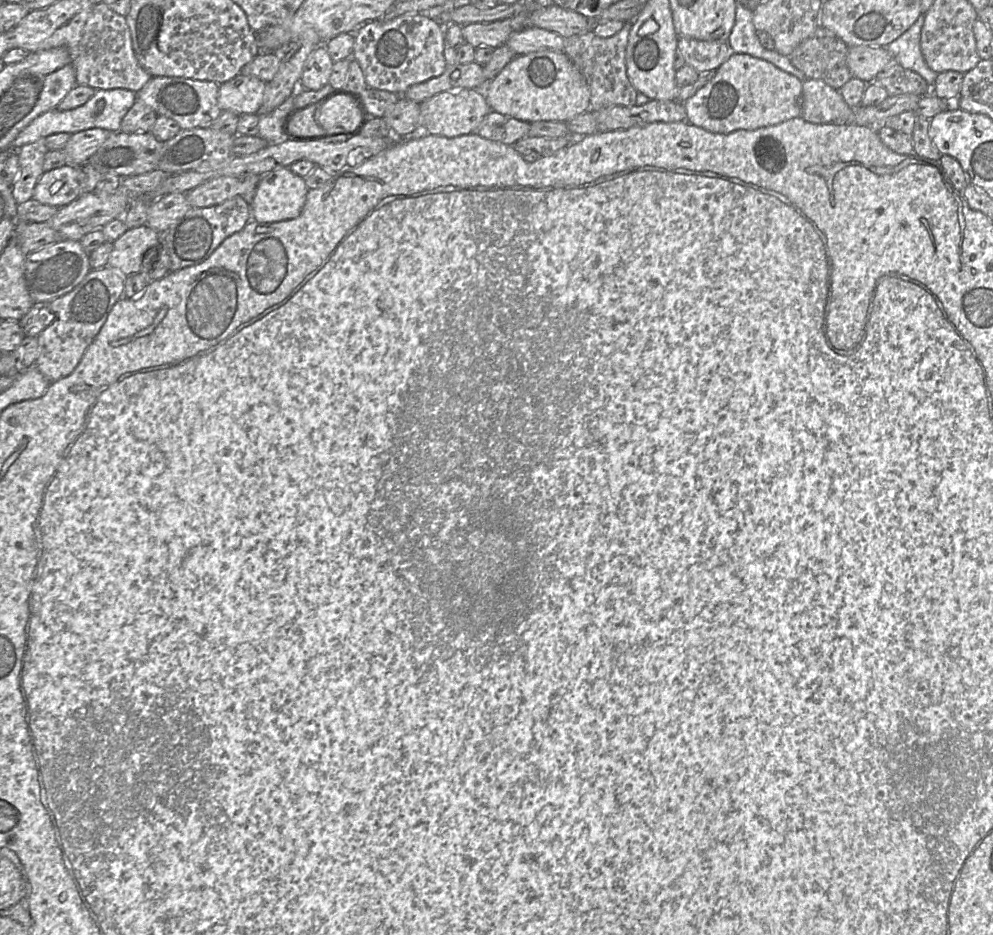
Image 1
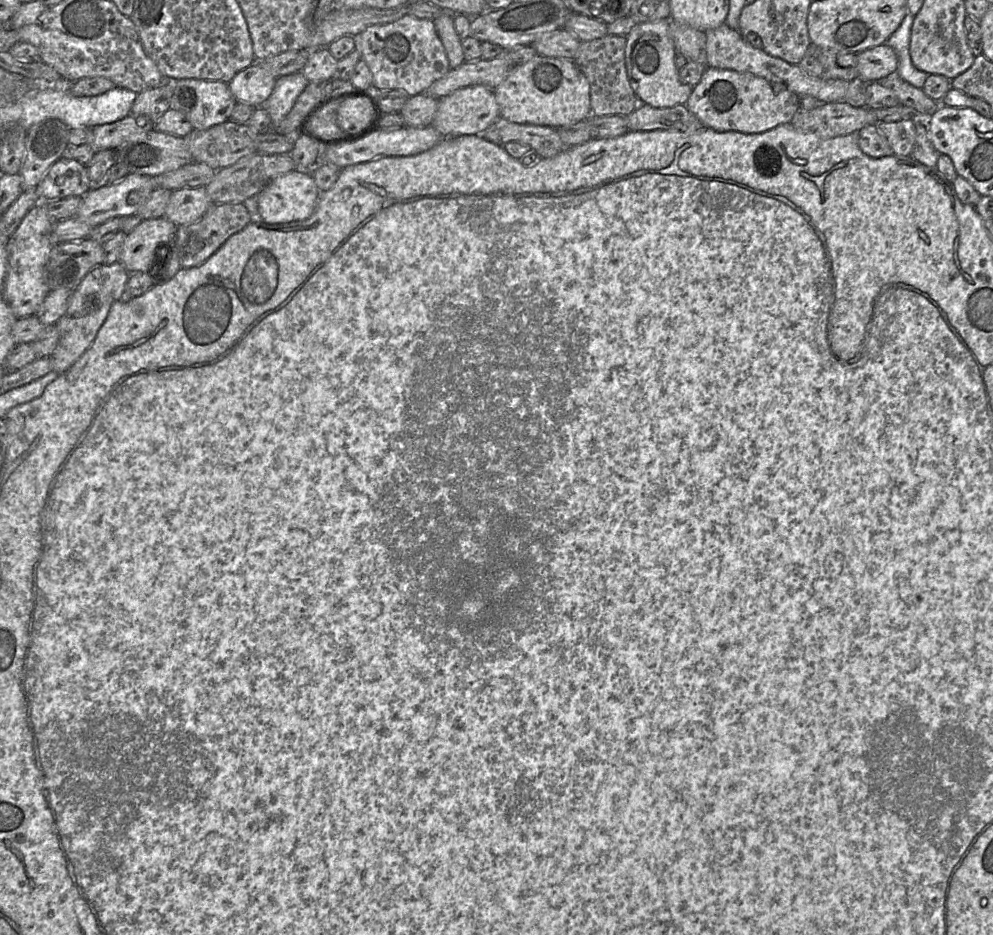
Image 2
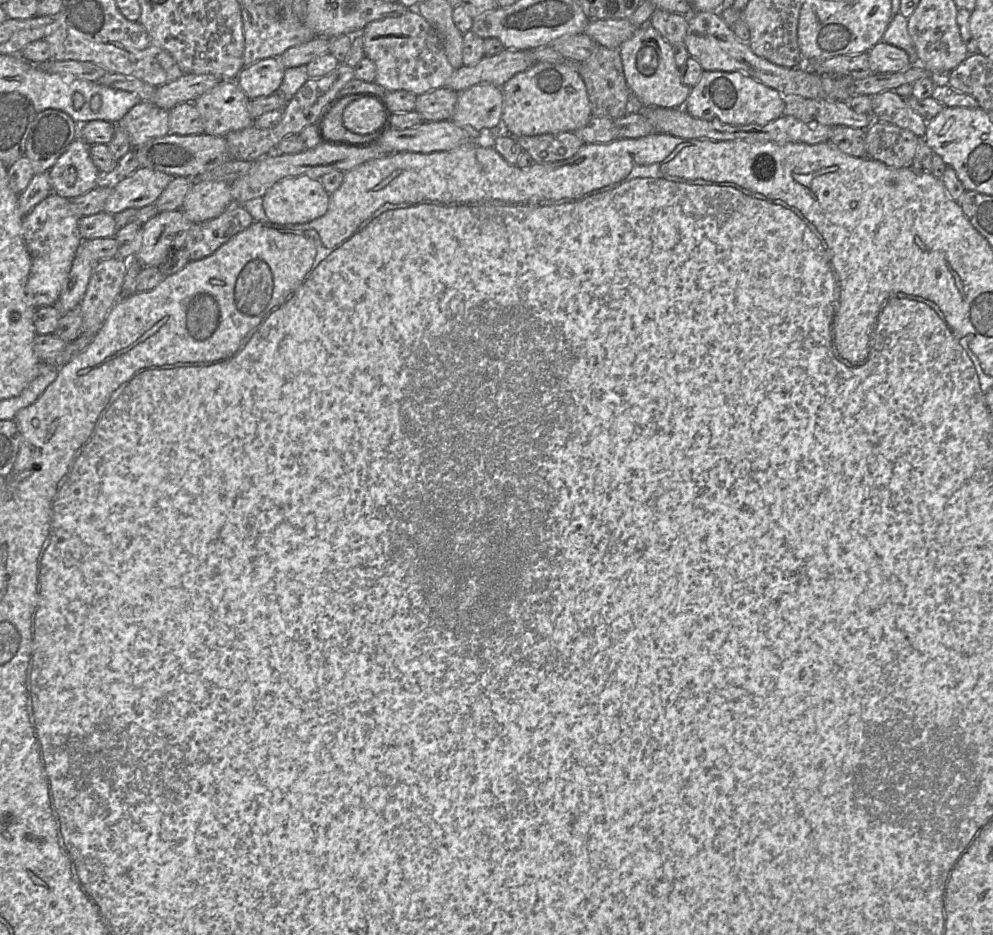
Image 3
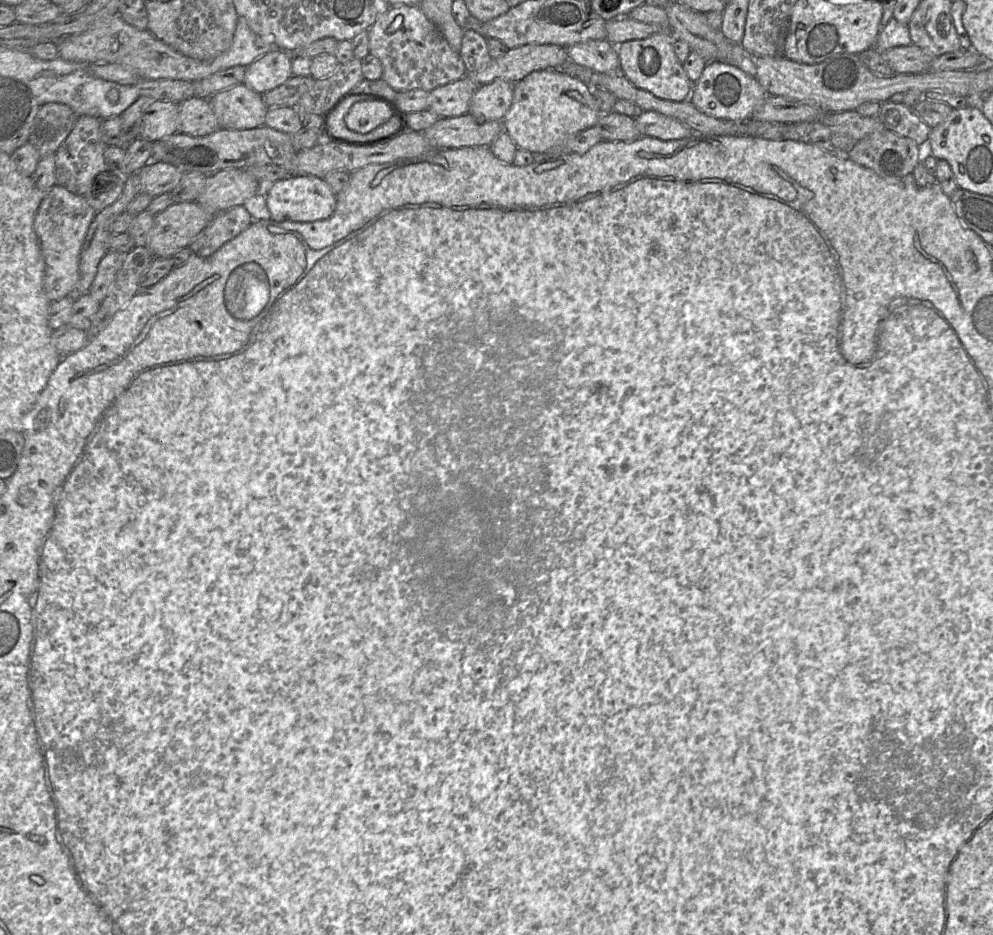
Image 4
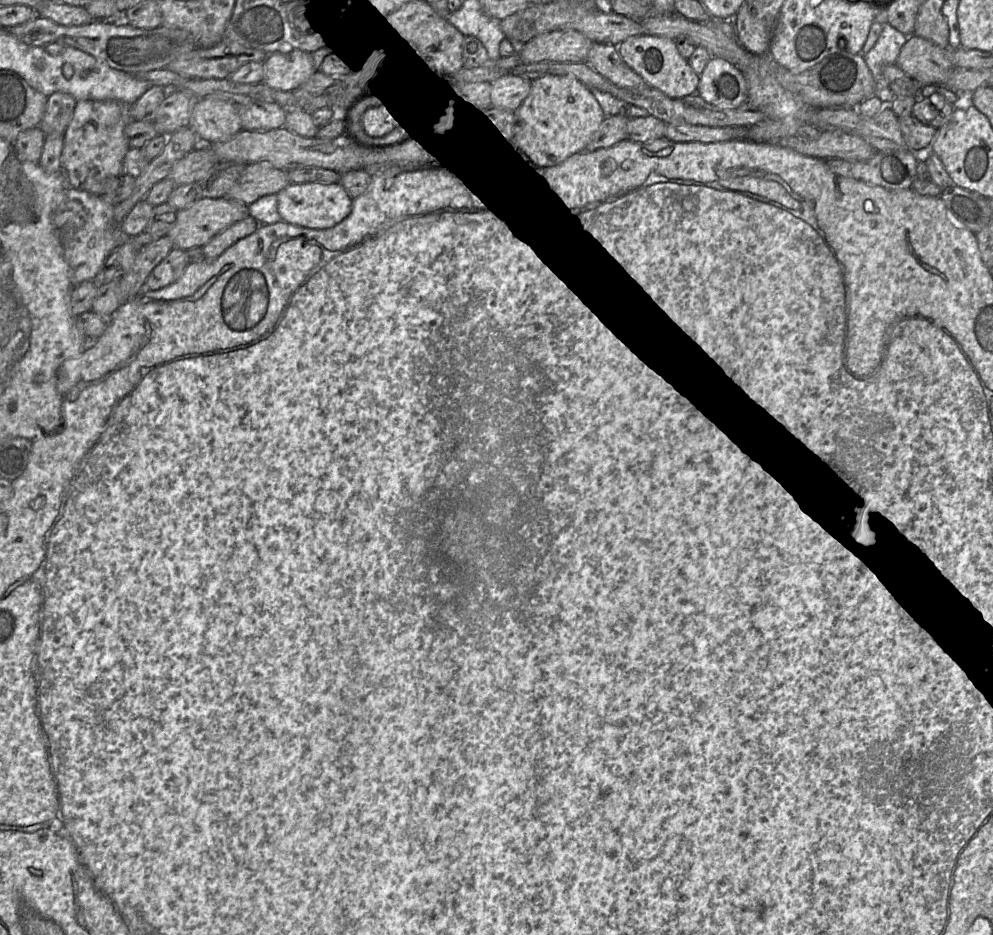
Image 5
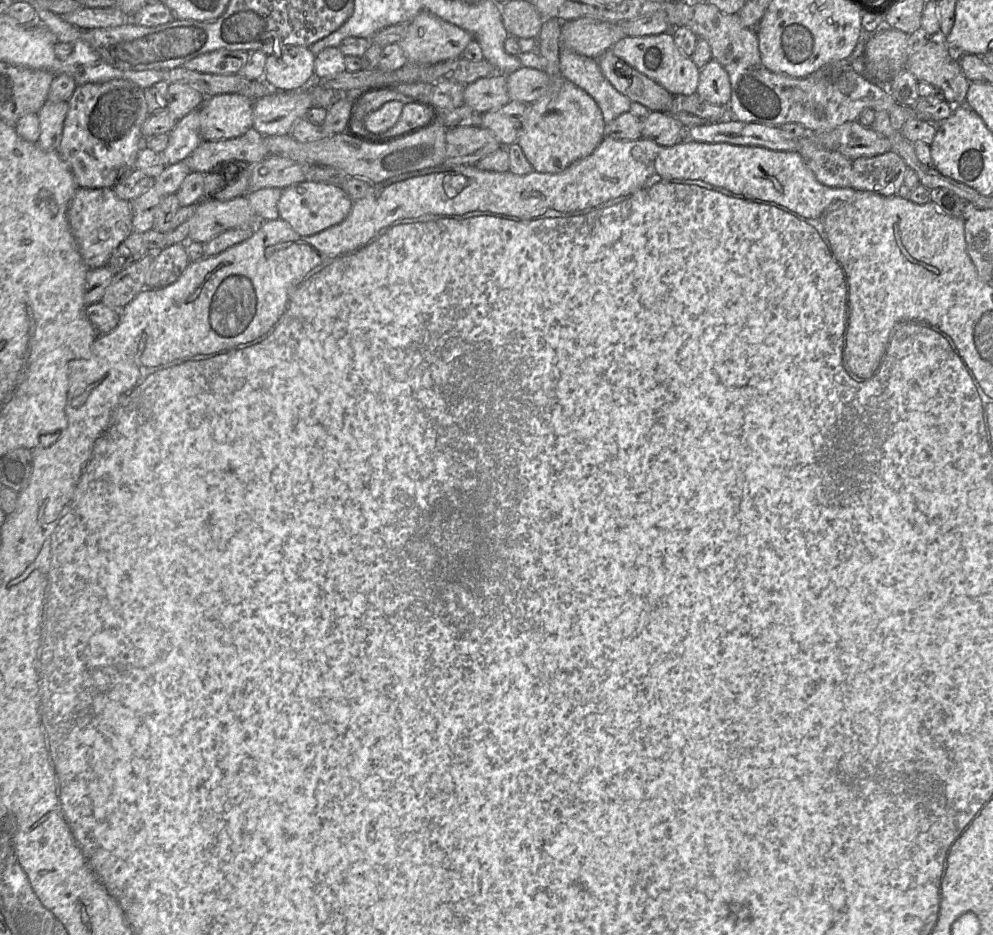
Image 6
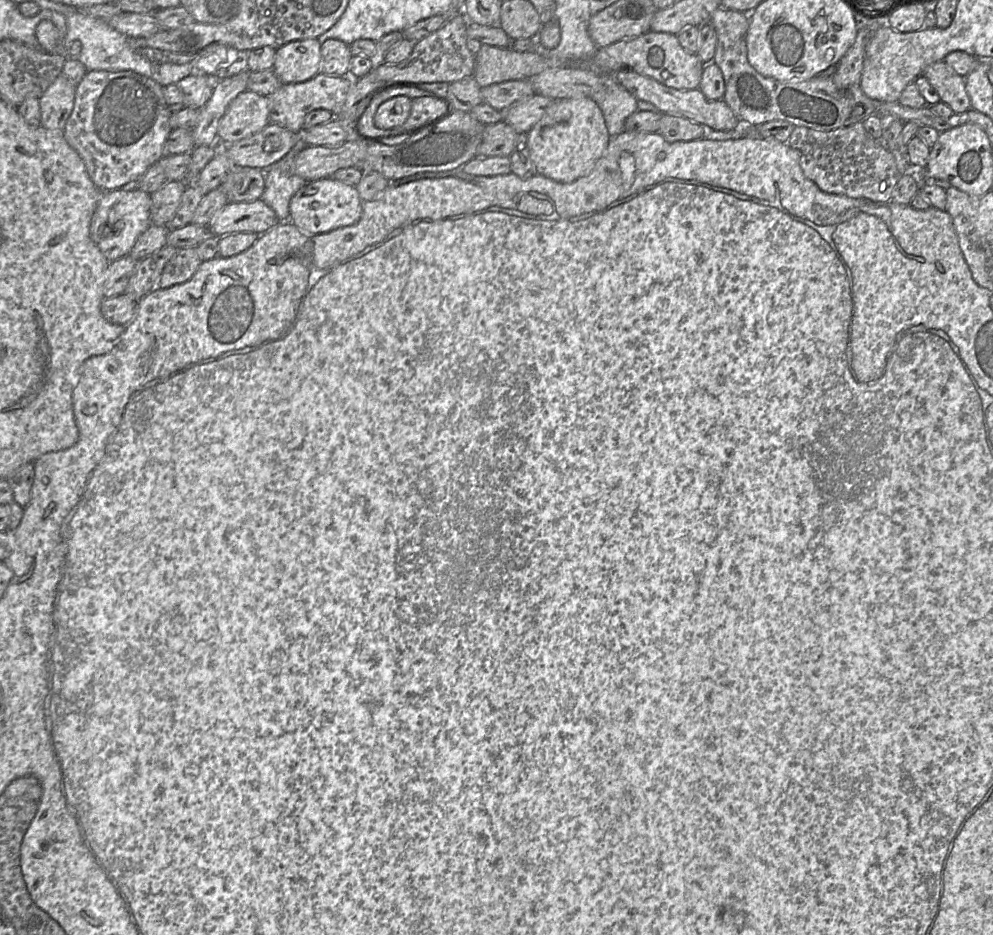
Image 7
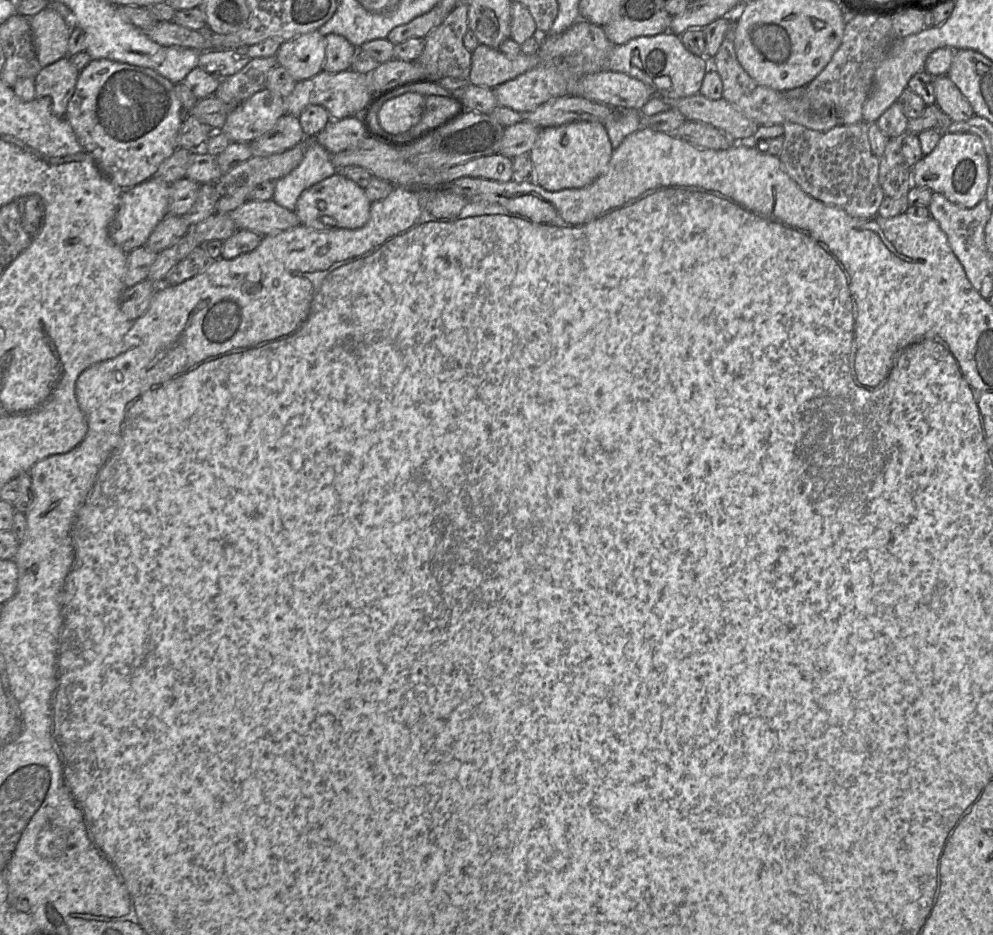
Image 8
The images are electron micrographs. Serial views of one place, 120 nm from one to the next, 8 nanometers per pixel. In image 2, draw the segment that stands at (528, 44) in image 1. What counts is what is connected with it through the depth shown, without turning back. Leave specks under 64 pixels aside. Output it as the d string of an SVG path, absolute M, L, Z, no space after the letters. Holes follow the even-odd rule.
M561 28L542 34L531 46L538 55L573 60L580 43L570 32Z

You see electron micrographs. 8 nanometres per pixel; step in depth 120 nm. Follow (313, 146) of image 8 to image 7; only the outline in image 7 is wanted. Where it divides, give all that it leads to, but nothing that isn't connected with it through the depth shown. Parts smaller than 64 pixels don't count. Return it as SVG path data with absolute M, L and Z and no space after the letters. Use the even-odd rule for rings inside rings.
M300 143L280 161L265 172L265 189L260 197L277 215L280 222L287 222L290 217L290 201L295 193L307 181L295 173L295 158L302 147L315 146Z

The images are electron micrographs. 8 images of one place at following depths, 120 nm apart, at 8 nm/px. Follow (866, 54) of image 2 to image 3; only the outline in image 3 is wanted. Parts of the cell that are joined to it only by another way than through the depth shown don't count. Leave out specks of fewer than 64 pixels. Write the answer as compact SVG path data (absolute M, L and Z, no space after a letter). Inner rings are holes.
M883 41L874 45L867 54L873 73L902 72L911 66L910 58L903 49Z

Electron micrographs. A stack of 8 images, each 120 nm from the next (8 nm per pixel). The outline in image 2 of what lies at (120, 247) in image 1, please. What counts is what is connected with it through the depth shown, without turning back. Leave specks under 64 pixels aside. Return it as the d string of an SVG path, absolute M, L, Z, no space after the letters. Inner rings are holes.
M166 217L146 219L137 225L124 241L119 262L132 273L149 273L156 251L163 246L171 249L177 227Z

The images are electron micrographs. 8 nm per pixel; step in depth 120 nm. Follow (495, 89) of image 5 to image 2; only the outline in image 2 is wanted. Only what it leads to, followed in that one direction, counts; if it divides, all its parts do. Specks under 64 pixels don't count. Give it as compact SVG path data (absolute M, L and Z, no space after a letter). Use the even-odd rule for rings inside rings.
M473 85L440 98L431 126L443 137L481 135L500 116L493 90L483 85Z

